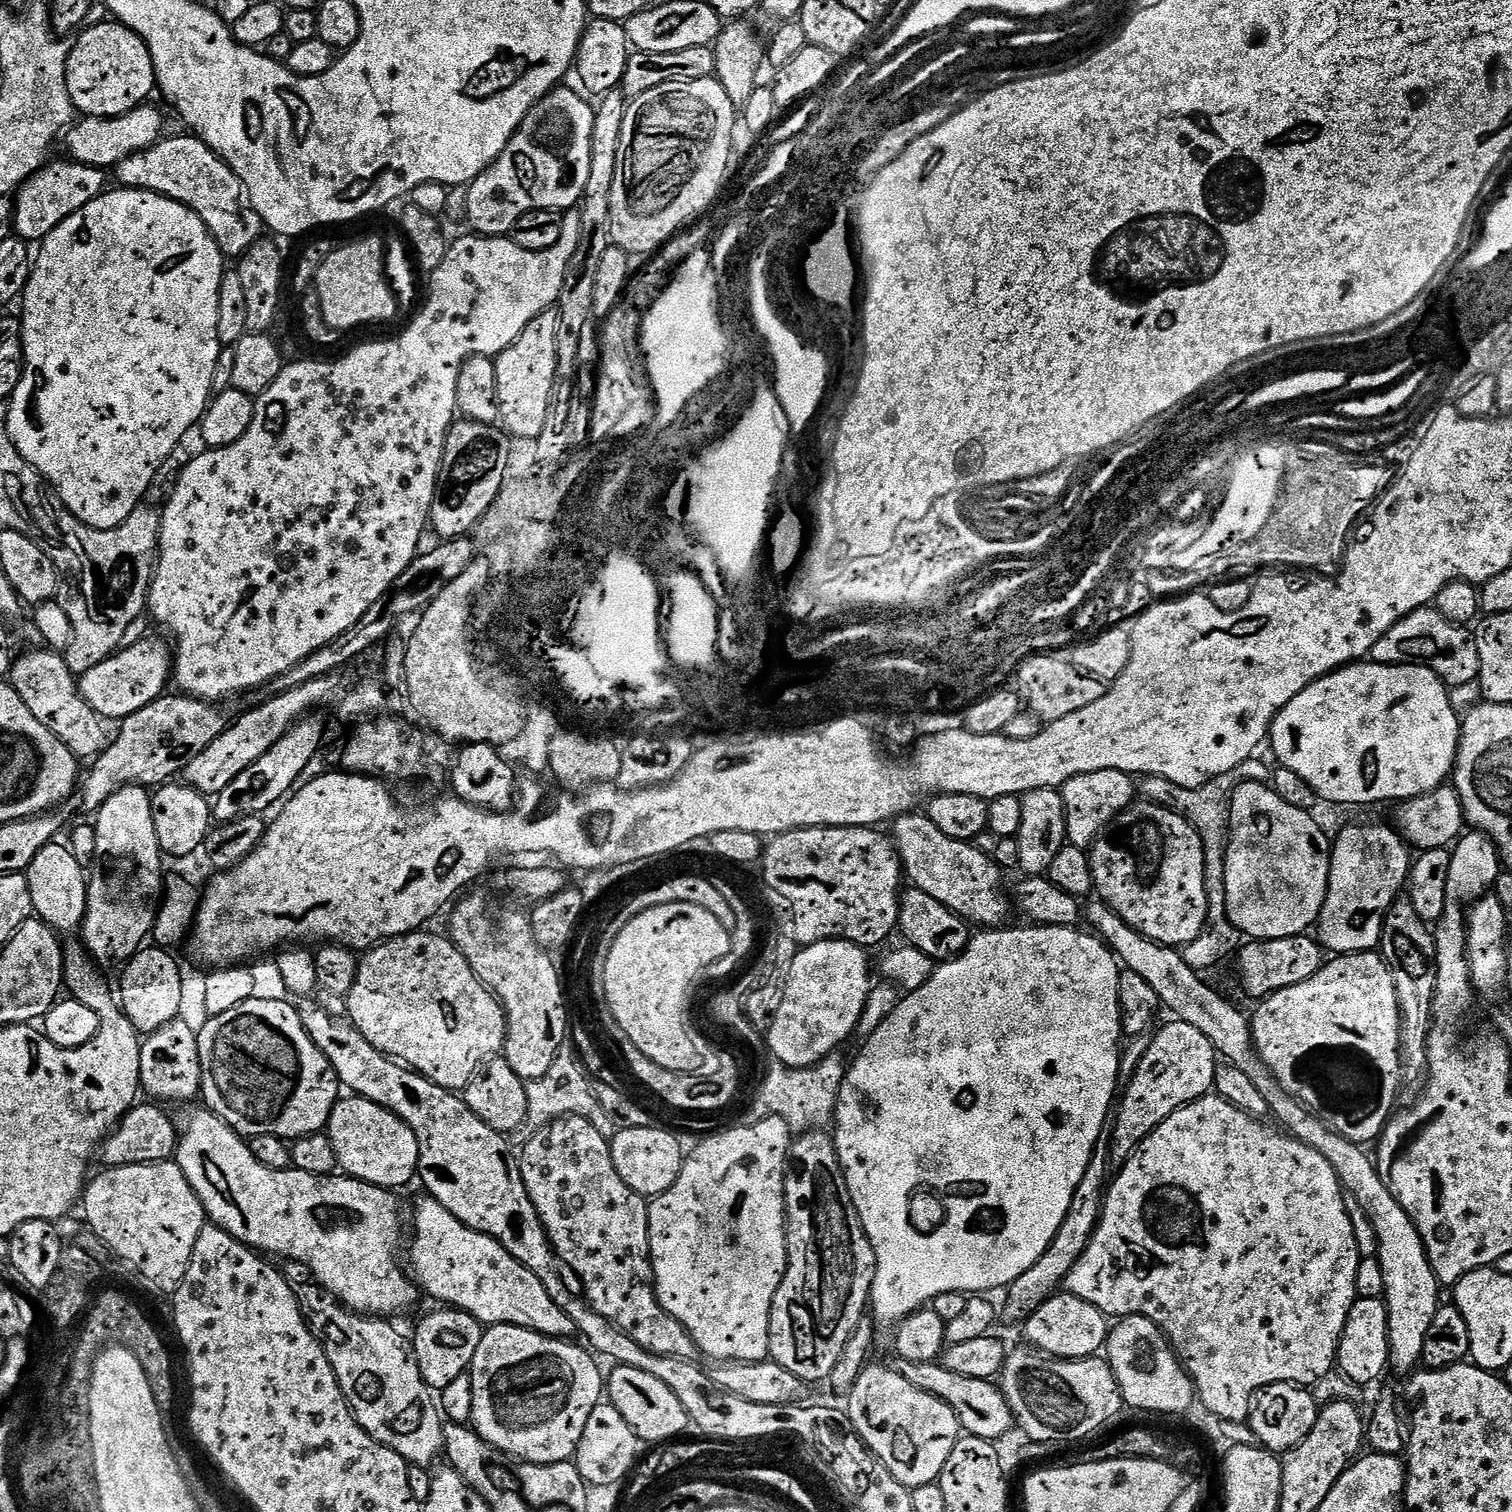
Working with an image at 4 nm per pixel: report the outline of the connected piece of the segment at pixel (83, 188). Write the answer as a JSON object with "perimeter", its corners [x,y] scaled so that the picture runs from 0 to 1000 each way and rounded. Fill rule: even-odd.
{"perimeter":[[[34,108],[28,110],[22,114],[10,128],[9,153],[17,160],[28,159],[46,142],[54,139],[62,131],[67,130],[70,126],[69,122],[69,112],[63,111],[61,108]]]}

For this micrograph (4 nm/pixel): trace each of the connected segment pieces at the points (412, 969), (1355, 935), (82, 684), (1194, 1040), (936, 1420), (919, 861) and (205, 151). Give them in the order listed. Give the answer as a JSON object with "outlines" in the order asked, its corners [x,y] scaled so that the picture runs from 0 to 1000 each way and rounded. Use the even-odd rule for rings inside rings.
{"outlines":[[[[283,615],[269,616],[267,619],[261,619],[260,622],[255,622],[249,624],[248,627],[241,629],[238,635],[238,641],[235,645],[234,652],[229,657],[229,663],[229,674],[232,675],[233,678],[239,684],[239,687],[242,687],[242,689],[245,689],[245,692],[253,694],[259,700],[273,706],[284,716],[287,716],[290,718],[302,724],[306,723],[307,720],[310,719],[310,717],[313,713],[313,710],[317,707],[317,704],[320,702],[325,701],[333,695],[336,675],[333,673],[333,667],[331,667],[331,662],[321,653],[320,650],[313,644],[313,642],[311,642],[311,636],[308,636],[307,632],[303,629],[298,621],[294,618],[285,619]]],[[[920,544],[919,545],[894,545],[892,548],[887,549],[886,554],[883,554],[878,593],[872,609],[872,624],[876,630],[893,632],[895,630],[906,630],[913,626],[915,621],[915,608],[921,603],[925,593],[929,589],[935,571],[931,556]]],[[[90,423],[65,438],[65,440],[55,444],[52,450],[54,462],[69,477],[80,478],[88,469],[109,460],[110,455],[108,454],[112,452],[115,444],[115,431],[109,423]]],[[[776,674],[774,677],[765,686],[763,685],[760,687],[759,694],[755,702],[753,704],[750,713],[740,726],[737,743],[734,746],[734,767],[736,771],[743,771],[749,765],[751,759],[767,743],[771,742],[774,737],[776,737],[780,733],[784,733],[785,730],[794,728],[802,722],[806,706],[804,692],[798,687],[798,684],[795,684],[795,681],[790,681],[790,679],[779,674]]],[[[579,901],[567,909],[560,928],[563,944],[594,980],[604,985],[621,979],[623,970],[636,949],[634,938],[628,929],[603,916],[592,904]]],[[[608,536],[593,540],[589,548],[589,553],[597,576],[605,587],[612,589],[615,594],[620,594],[623,599],[631,602],[644,612],[661,612],[666,609],[664,608],[667,606],[668,593],[664,591],[665,577],[654,564],[653,566],[649,562],[645,561],[645,558],[623,552],[616,542]]],[[[121,89],[114,90],[112,93],[106,91],[97,99],[89,101],[76,109],[75,114],[83,124],[103,127],[124,136],[128,142],[131,142],[131,144],[134,144],[138,154],[143,158],[143,162],[149,170],[158,171],[173,155],[173,146],[161,144],[163,128],[159,118],[156,117],[156,113],[142,99],[139,99],[132,90]]]]}

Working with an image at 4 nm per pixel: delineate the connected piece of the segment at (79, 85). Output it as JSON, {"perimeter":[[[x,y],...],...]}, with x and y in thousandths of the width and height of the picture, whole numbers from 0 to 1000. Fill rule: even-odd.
{"perimeter":[[[69,15],[56,18],[49,26],[44,46],[44,57],[50,73],[54,77],[83,77],[93,71],[97,67],[95,65],[103,58],[99,33],[97,28],[94,28],[94,25],[83,16]]]}

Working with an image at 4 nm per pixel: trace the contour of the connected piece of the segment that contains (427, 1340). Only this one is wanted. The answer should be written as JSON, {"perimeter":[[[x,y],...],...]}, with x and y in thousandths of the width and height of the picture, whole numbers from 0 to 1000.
{"perimeter":[[[298,864],[286,868],[275,878],[274,892],[278,910],[286,919],[292,919],[300,914],[300,911],[308,909],[312,905],[313,896],[316,896],[316,888],[319,888],[321,876],[316,875],[310,868]]]}

